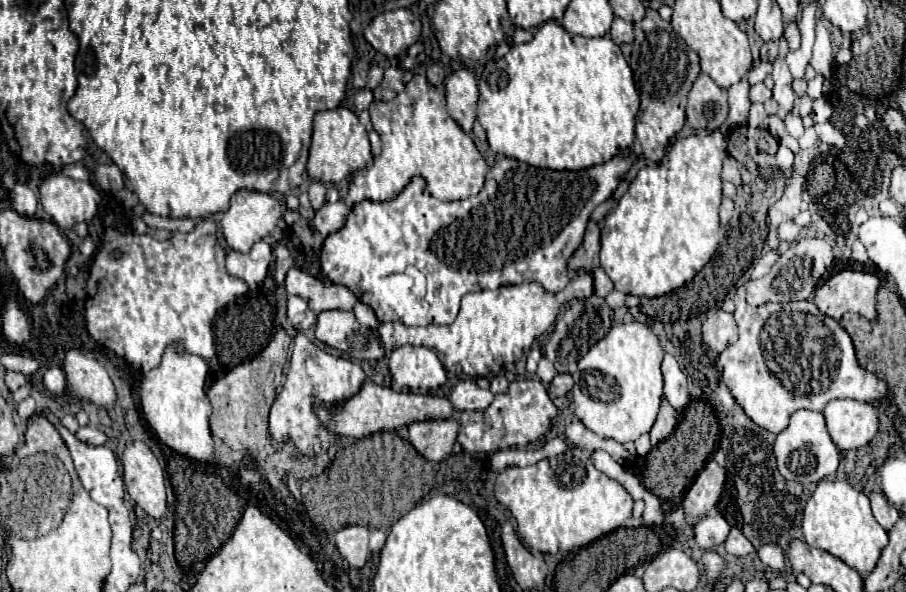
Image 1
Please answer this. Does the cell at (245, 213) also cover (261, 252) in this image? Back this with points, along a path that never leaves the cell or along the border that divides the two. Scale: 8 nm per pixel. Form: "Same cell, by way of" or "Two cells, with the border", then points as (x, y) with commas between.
Two cells, with the border (230, 249), (235, 249), (237, 250), (237, 252), (247, 253), (257, 242), (259, 242), (259, 240), (267, 239)

